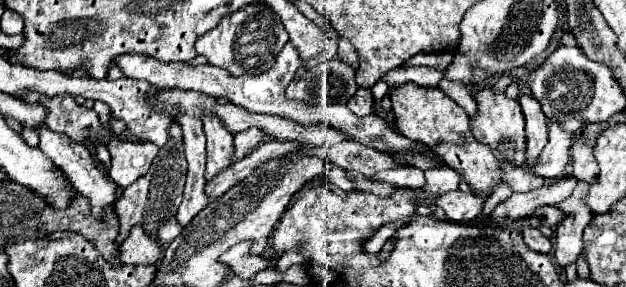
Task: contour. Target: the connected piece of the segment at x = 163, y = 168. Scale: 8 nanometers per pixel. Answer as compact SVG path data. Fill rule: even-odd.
M173 122L169 126L169 142L165 148L159 150L157 158L153 160L151 168L147 174L143 174L137 182L133 182L131 186L127 186L123 190L121 200L115 204L115 212L119 216L121 222L121 232L119 238L121 242L129 236L129 228L133 224L143 224L143 230L147 232L147 236L157 238L159 228L175 218L175 212L179 208L181 202L181 194L183 194L183 184L185 184L185 172L187 172L187 160L183 154L183 136L181 136L181 126L179 122Z

